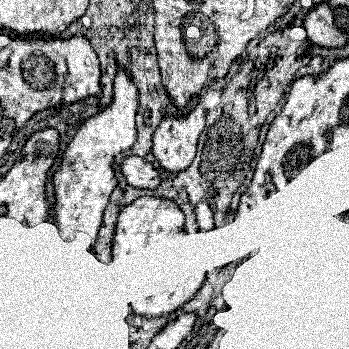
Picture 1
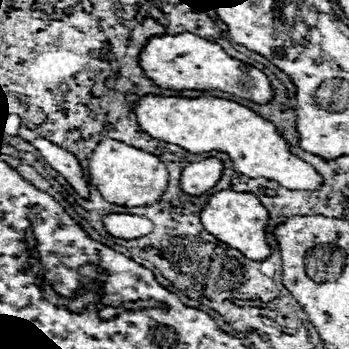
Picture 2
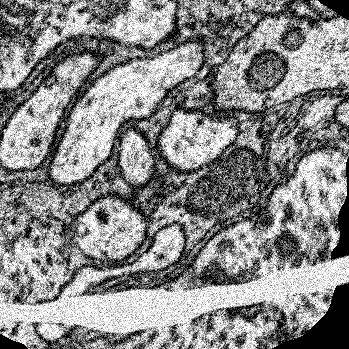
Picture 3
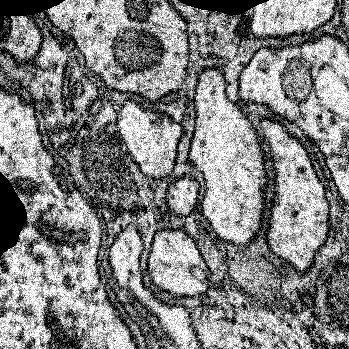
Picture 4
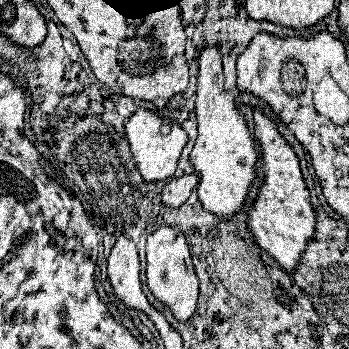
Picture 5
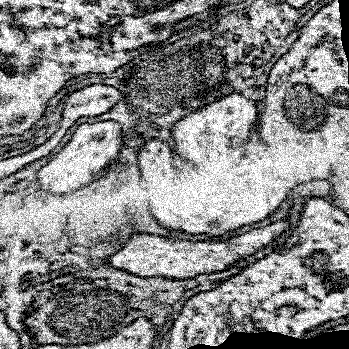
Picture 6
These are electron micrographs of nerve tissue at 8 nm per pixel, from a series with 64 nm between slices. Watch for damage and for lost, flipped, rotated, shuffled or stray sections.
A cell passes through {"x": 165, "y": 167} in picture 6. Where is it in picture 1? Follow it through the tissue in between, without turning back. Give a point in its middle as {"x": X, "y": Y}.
{"x": 141, "y": 175}

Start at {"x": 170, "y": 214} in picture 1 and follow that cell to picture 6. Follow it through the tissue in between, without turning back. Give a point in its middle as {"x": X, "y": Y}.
{"x": 92, "y": 149}

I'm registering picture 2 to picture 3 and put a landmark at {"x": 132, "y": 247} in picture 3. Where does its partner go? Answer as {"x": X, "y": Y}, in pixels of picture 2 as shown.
{"x": 116, "y": 197}

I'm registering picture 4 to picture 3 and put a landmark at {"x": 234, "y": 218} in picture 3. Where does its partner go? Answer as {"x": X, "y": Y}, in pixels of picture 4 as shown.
{"x": 88, "y": 195}

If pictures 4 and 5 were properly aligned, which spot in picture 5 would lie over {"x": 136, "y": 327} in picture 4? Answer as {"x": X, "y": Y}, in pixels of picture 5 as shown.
{"x": 146, "y": 341}

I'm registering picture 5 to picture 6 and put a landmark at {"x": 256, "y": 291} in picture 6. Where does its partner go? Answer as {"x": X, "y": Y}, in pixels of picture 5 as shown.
{"x": 322, "y": 141}

